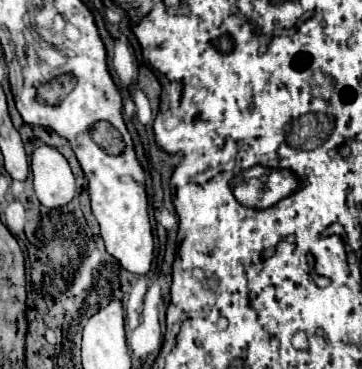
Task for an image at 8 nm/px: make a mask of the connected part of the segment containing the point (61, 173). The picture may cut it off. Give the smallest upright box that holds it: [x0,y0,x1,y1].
[31,146,75,208]

